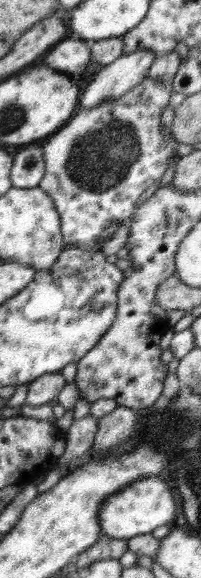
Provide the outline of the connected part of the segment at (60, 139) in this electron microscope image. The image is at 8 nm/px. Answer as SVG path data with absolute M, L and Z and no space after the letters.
M145 78L139 85L124 93L119 99L107 101L90 109L81 109L75 117L47 139L43 148L45 173L39 182L41 189L47 189L55 201L59 201L59 213L63 213L63 237L67 237L67 247L95 247L99 235L115 223L127 221L139 197L149 185L153 185L167 169L167 161L177 153L179 143L171 131L165 132L162 115L169 106L174 92L171 85L159 82L159 78Z

